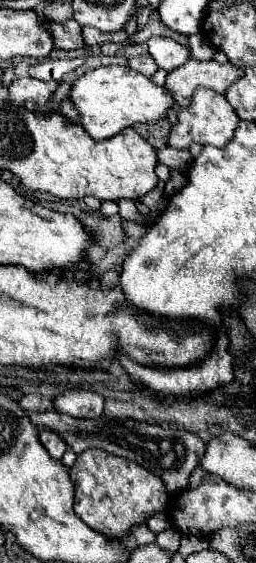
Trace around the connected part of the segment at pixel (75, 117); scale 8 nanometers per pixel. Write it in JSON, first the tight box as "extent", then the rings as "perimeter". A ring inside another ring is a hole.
{"extent":[60,100,80,123],"perimeter":[[[70,100],[60,103],[60,114],[70,123],[79,123],[80,115],[76,108],[70,108]]]}

